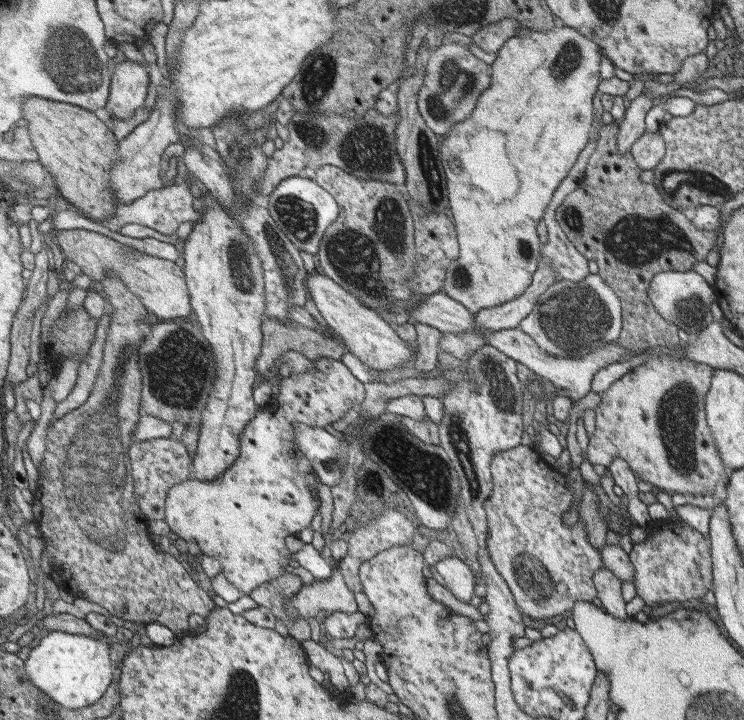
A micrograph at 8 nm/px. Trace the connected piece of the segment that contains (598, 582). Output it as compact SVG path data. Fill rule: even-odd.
M601 568L593 573L592 581L596 590L597 600L601 602L601 609L621 620L625 615L625 601L621 598L621 580L617 580L607 568Z

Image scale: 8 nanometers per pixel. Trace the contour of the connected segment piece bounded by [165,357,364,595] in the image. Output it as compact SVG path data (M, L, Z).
M319 357L314 360L312 372L289 375L279 382L278 396L249 421L239 436L239 453L233 464L213 481L197 481L188 478L173 485L165 499L165 523L170 531L183 540L191 539L201 547L202 554L211 556L219 562L220 573L225 580L249 595L263 583L277 578L287 566L290 553L285 547L285 536L297 536L302 528L308 526L313 511L320 504L317 497L317 474L311 464L300 460L298 447L293 439L293 422L301 422L311 427L330 430L331 424L339 421L349 409L356 410L364 401L364 387L356 380L340 359Z

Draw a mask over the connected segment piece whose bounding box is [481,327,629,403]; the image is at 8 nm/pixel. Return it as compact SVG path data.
M518 327L512 329L501 329L495 332L483 332L481 334L485 339L485 344L495 347L499 352L502 352L507 358L514 362L520 362L526 366L531 373L539 375L542 380L550 382L557 390L565 390L568 400L575 403L578 399L585 396L590 391L590 381L595 372L601 368L605 368L608 364L623 361L623 358L629 354L616 342L601 345L585 355L579 357L559 357L557 355L549 355L533 342L533 339Z

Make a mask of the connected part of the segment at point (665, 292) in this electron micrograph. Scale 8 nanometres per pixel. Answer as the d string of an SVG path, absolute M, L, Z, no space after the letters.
M691 270L663 271L653 276L646 295L653 308L665 321L671 321L677 328L684 330L689 336L693 336L705 325L713 323L713 317L709 312L709 304L716 300L713 287L699 274Z

